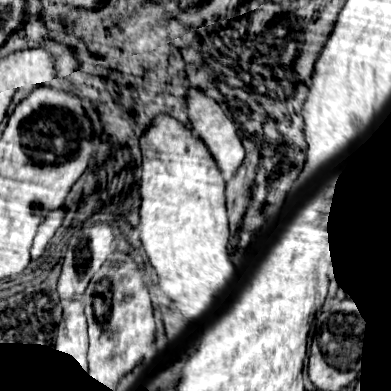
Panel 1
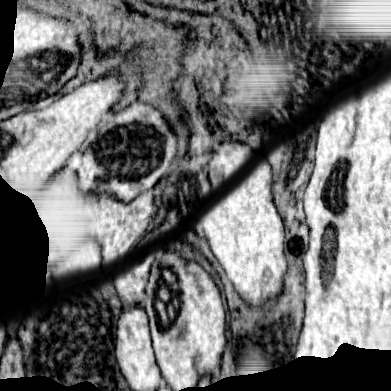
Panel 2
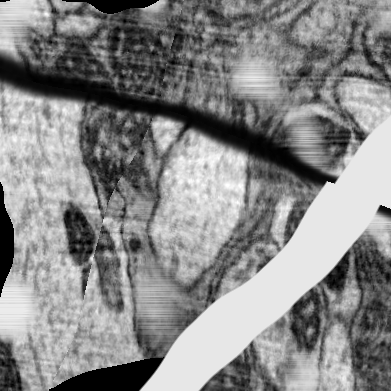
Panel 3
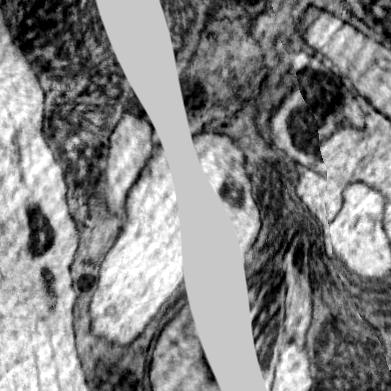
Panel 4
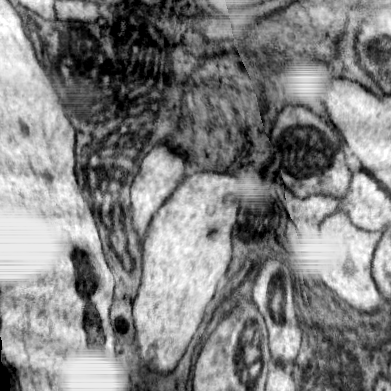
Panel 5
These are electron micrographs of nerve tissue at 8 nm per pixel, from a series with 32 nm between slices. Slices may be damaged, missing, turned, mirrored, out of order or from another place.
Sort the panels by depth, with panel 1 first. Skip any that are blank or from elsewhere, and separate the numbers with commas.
1, 3, 5, 2, 4

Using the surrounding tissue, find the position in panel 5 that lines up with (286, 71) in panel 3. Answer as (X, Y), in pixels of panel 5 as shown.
(274, 66)

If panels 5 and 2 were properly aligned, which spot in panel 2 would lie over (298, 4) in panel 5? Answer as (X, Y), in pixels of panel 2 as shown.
(118, 11)

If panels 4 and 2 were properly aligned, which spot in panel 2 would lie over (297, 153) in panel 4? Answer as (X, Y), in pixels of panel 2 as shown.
(160, 171)

